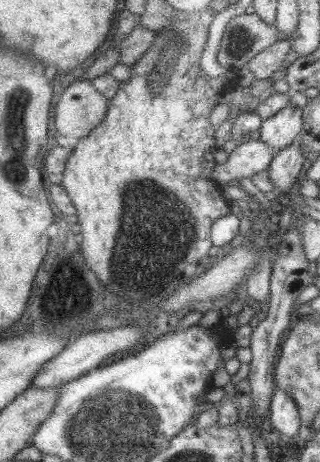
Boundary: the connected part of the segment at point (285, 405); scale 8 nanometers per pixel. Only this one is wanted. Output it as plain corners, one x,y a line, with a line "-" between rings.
285,391
273,392
268,405
269,422
273,431
278,432
284,439
293,439
299,431
300,419
291,397

